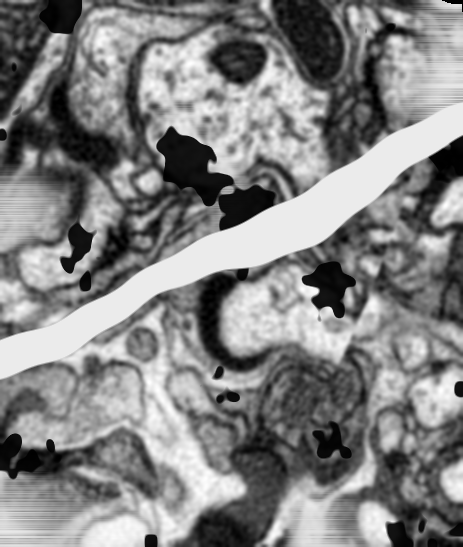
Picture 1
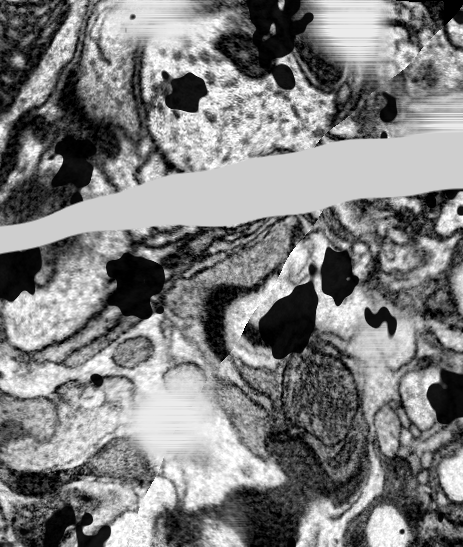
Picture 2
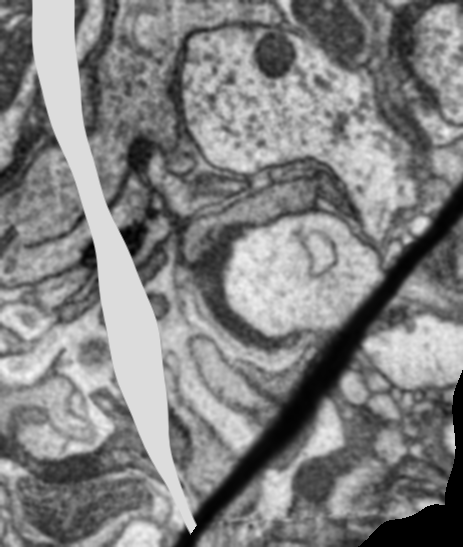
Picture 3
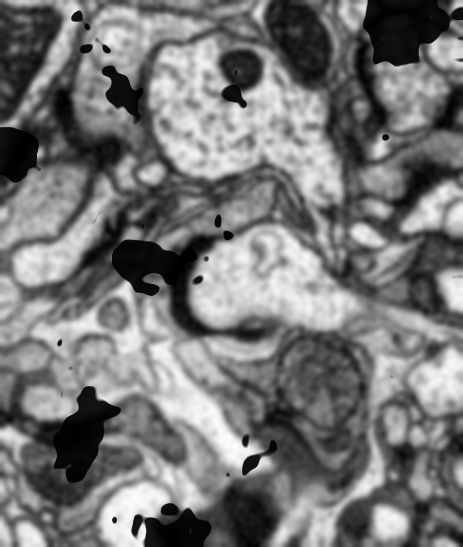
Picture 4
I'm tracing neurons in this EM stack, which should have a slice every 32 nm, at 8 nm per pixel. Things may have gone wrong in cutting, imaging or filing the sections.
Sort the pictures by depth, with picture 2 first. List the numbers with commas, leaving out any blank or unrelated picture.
2, 1, 4, 3

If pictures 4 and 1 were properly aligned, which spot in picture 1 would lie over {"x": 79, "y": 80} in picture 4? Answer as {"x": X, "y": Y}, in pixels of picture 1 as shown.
{"x": 73, "y": 80}

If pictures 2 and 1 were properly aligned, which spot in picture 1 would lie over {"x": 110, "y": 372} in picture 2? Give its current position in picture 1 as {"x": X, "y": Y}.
{"x": 125, "y": 358}

